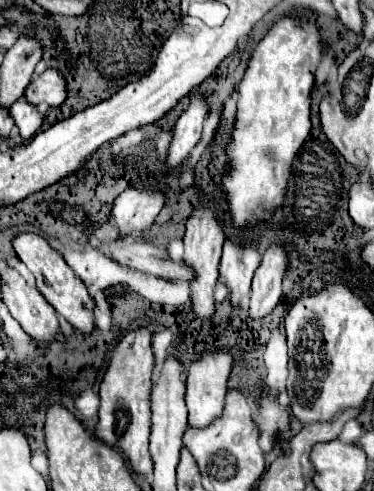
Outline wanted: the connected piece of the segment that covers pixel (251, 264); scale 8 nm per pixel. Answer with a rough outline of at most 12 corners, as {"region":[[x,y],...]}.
{"region":[[224,242],[220,276],[240,306],[260,264],[258,246]]}

